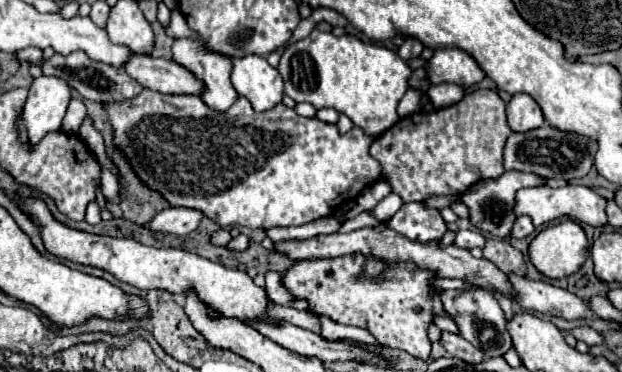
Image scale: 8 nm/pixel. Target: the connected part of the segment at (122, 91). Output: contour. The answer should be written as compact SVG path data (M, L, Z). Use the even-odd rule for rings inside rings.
M74 52L74 54L68 54L68 56L54 54L50 60L46 60L42 64L42 74L46 74L46 76L52 74L52 76L64 78L74 90L78 90L82 94L82 98L102 102L102 104L130 100L130 98L136 98L142 92L142 86L138 82L132 82L132 78L128 78L128 74L124 74L124 70L108 66L104 62L96 62L96 60L88 58L84 52Z

